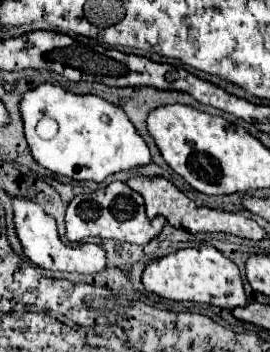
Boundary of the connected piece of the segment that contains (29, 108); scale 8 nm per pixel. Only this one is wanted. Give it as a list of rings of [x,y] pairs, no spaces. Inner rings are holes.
[[[41,84],[29,90],[21,100],[21,114],[25,122],[25,136],[33,158],[47,170],[63,174],[75,180],[103,182],[109,174],[129,172],[151,162],[147,142],[139,136],[127,114],[95,94],[75,94],[61,86]],[[49,116],[59,124],[59,132],[49,142],[39,138],[35,132],[37,122]]]

